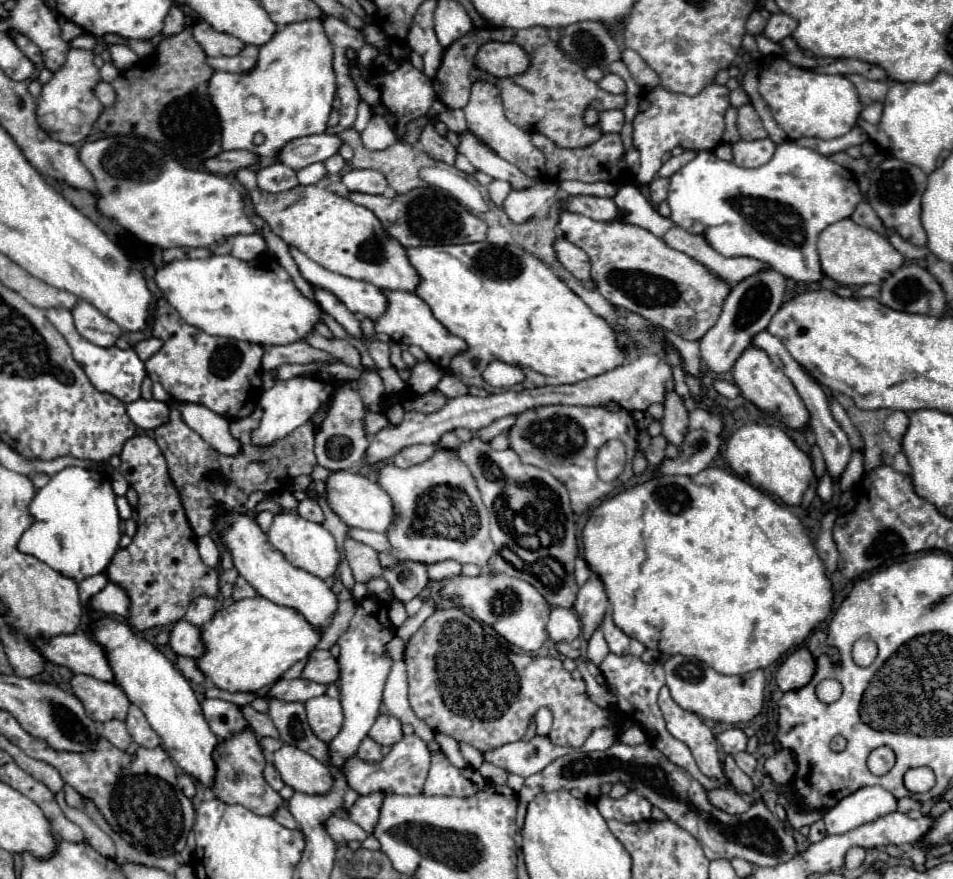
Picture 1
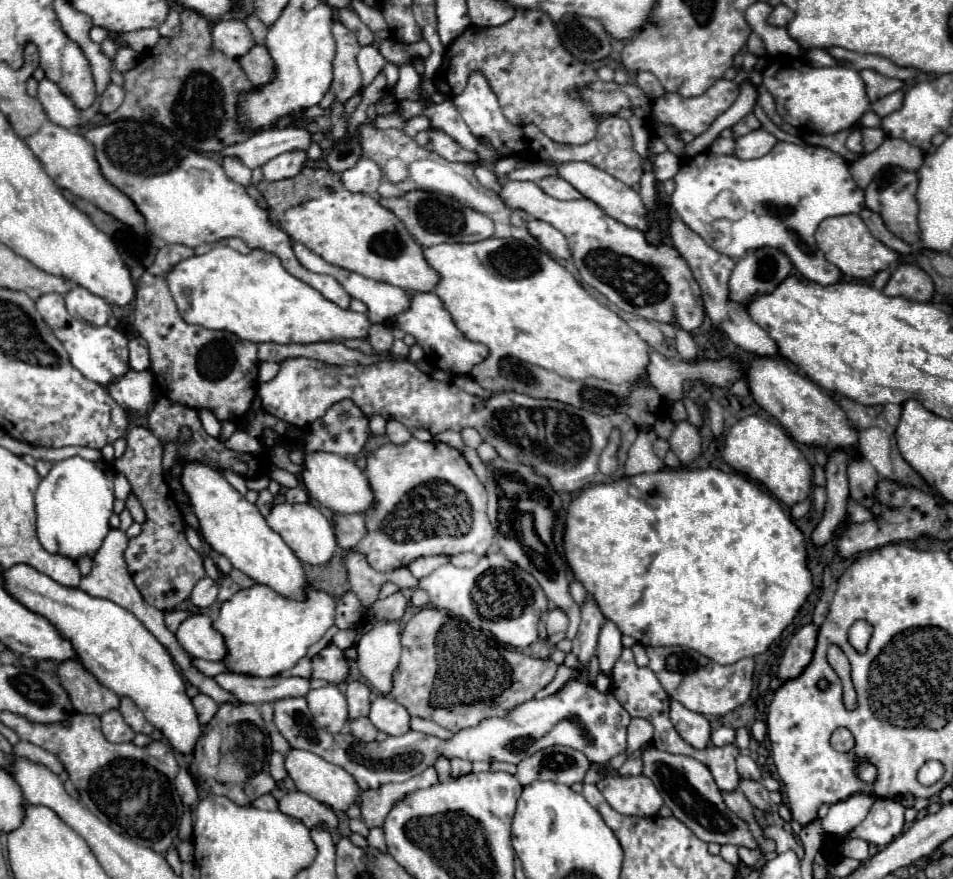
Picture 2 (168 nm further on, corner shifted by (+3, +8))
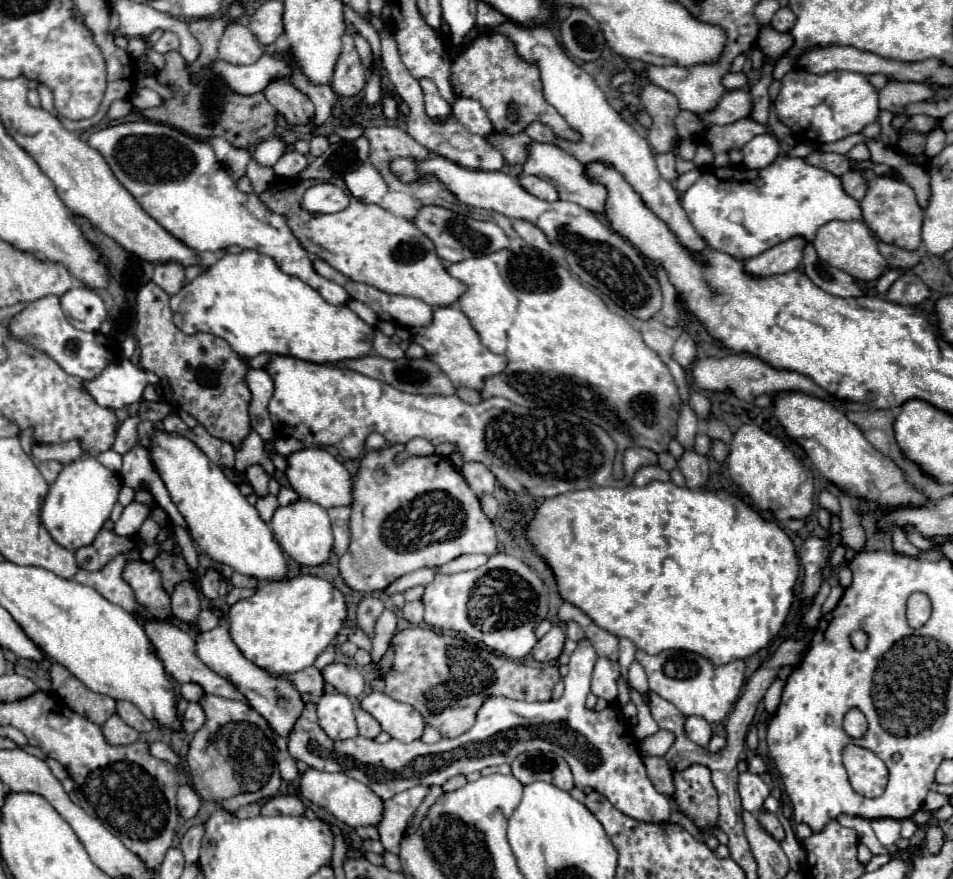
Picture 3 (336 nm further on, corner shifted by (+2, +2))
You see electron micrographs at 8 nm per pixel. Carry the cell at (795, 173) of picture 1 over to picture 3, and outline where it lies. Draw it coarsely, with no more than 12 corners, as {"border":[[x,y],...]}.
{"border":[[783,154],[763,170],[711,168],[681,204],[711,248],[747,260],[791,236],[803,270],[865,296],[811,246],[861,220],[837,176]]}

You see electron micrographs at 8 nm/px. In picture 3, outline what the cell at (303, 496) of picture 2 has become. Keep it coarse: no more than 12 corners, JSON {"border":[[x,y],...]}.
{"border":[[281,486],[277,500],[279,506],[299,500],[297,492],[289,486]]}

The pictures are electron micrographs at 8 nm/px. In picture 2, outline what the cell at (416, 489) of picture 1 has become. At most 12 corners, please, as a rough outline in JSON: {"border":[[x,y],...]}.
{"border":[[412,438],[368,456],[376,570],[484,556],[486,488],[462,452]]}

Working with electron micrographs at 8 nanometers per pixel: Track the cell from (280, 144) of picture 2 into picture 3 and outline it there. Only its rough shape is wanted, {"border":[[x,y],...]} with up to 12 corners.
{"border":[[277,138],[265,140],[253,150],[253,158],[263,166],[283,156],[285,144]]}

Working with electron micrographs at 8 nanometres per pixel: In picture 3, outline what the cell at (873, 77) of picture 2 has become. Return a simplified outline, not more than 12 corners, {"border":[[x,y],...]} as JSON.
{"border":[[893,82],[879,92],[881,110],[903,112],[935,96],[927,84]]}

